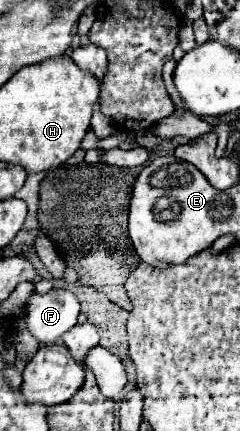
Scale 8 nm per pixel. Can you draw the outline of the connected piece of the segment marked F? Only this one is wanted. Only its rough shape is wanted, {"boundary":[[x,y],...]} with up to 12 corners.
{"boundary":[[66,289],[28,299],[28,329],[56,343],[80,315]]}

